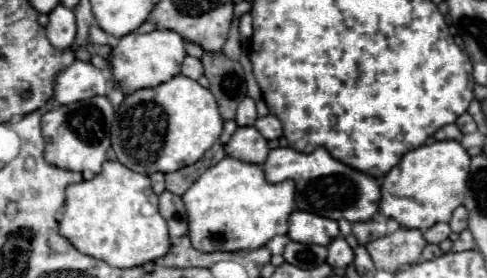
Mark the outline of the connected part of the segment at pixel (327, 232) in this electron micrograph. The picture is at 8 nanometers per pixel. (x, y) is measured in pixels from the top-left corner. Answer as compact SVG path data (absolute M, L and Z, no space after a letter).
M293 211L289 217L287 235L291 241L299 243L329 245L339 235L339 227L337 221L331 221L327 217L319 217L307 211Z

